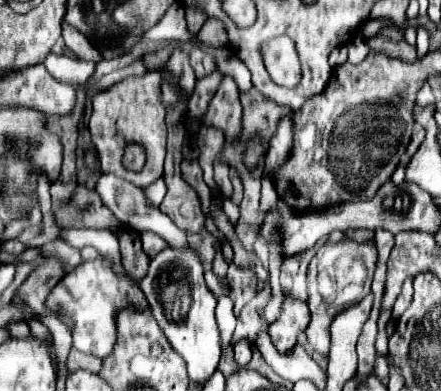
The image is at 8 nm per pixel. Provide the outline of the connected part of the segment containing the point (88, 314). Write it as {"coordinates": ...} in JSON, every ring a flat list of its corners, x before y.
{"coordinates":[[107,258,85,262,77,266,73,272,69,272,49,294,47,304,53,312,59,312,61,308,71,314,73,318,73,348,77,348,83,354,91,354,97,358,105,358,113,350,113,342,117,340,115,334,115,316,117,308,121,306,147,306,141,290,129,280,119,278,111,272,111,262]]}

